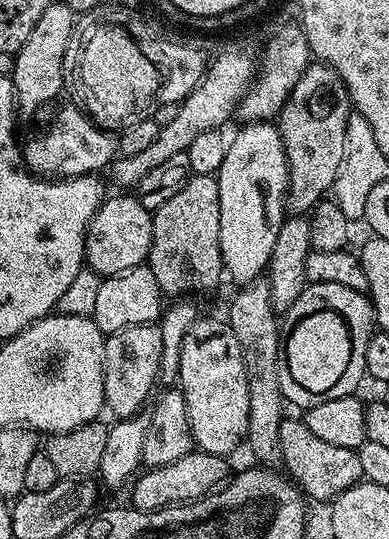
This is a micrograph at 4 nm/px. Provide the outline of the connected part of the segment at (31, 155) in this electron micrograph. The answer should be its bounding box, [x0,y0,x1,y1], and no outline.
[23,102,118,180]

